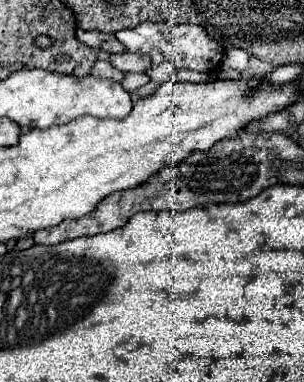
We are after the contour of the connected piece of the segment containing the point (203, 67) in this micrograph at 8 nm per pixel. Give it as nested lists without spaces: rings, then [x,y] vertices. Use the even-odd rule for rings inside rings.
[[[144,21],[142,25],[134,29],[122,29],[116,33],[116,37],[126,45],[130,53],[146,53],[152,55],[152,67],[146,71],[152,81],[166,81],[170,75],[174,75],[178,69],[192,69],[200,73],[212,73],[220,67],[224,49],[218,41],[208,37],[204,29],[198,25],[184,25],[184,23],[152,23]]]

